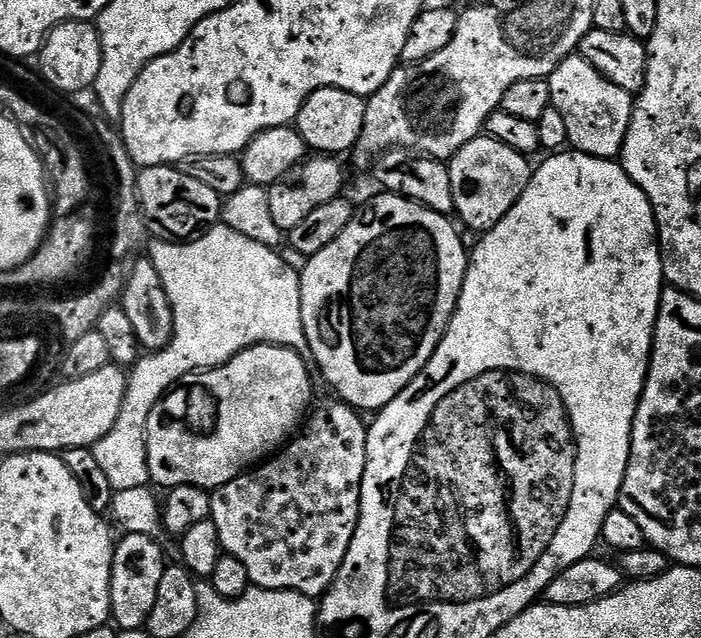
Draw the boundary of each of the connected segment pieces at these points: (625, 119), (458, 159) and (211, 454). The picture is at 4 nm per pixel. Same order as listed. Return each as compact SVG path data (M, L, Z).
M578 54L562 61L547 81L552 95L551 107L556 108L566 121L568 144L575 151L603 160L619 157L624 150L624 139L632 117L633 93L622 90L622 86L614 86L614 82L594 70L594 66Z
M481 134L462 146L462 150L458 150L448 164L450 186L454 190L455 215L460 216L461 220L459 223L473 228L476 234L490 231L495 224L502 222L502 218L506 218L506 214L518 202L533 171L529 157L518 154L518 150L510 150L510 146L487 134Z
M256 344L254 347L245 348L234 359L227 360L220 367L201 371L199 374L193 375L187 382L181 383L167 392L156 403L154 410L150 410L150 422L146 426L148 475L151 483L153 485L161 484L164 490L171 490L187 484L215 490L226 486L226 482L238 478L253 466L259 465L265 458L271 457L295 433L309 411L308 404L312 398L312 378L306 363L308 362L305 357L298 355L292 348L278 347L275 344Z

